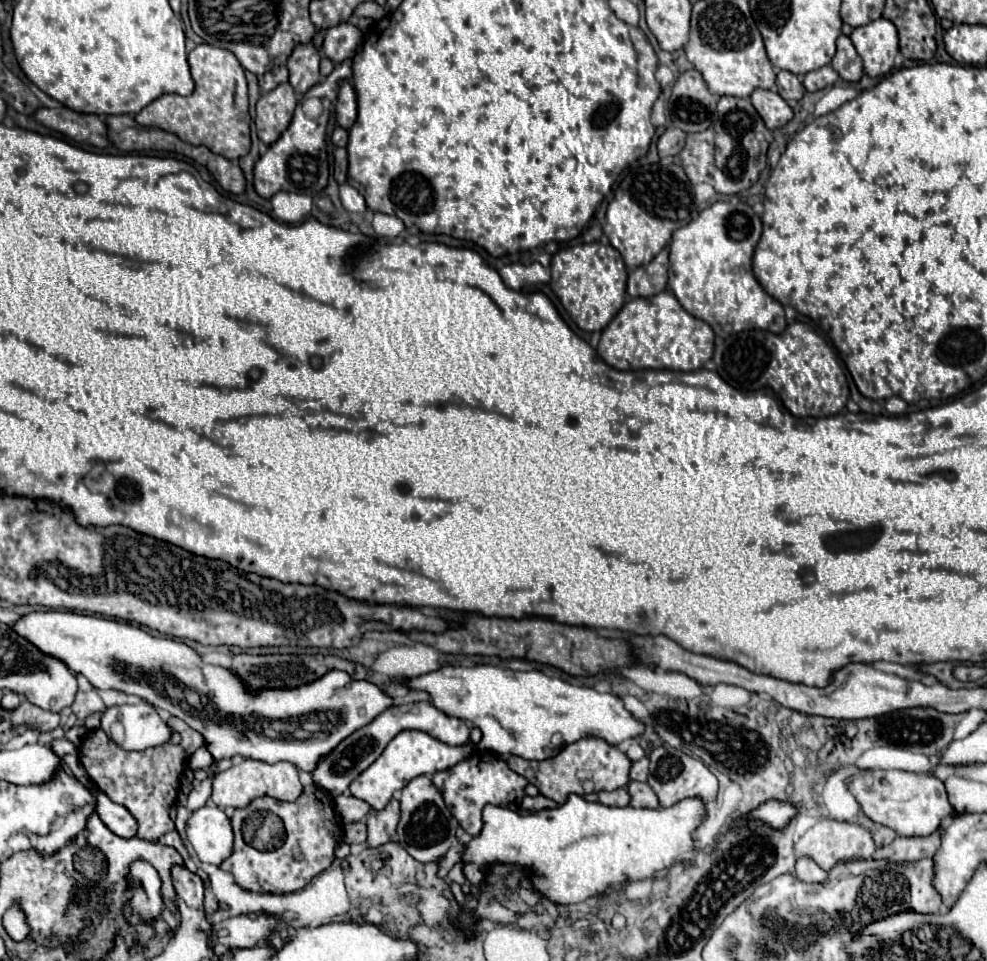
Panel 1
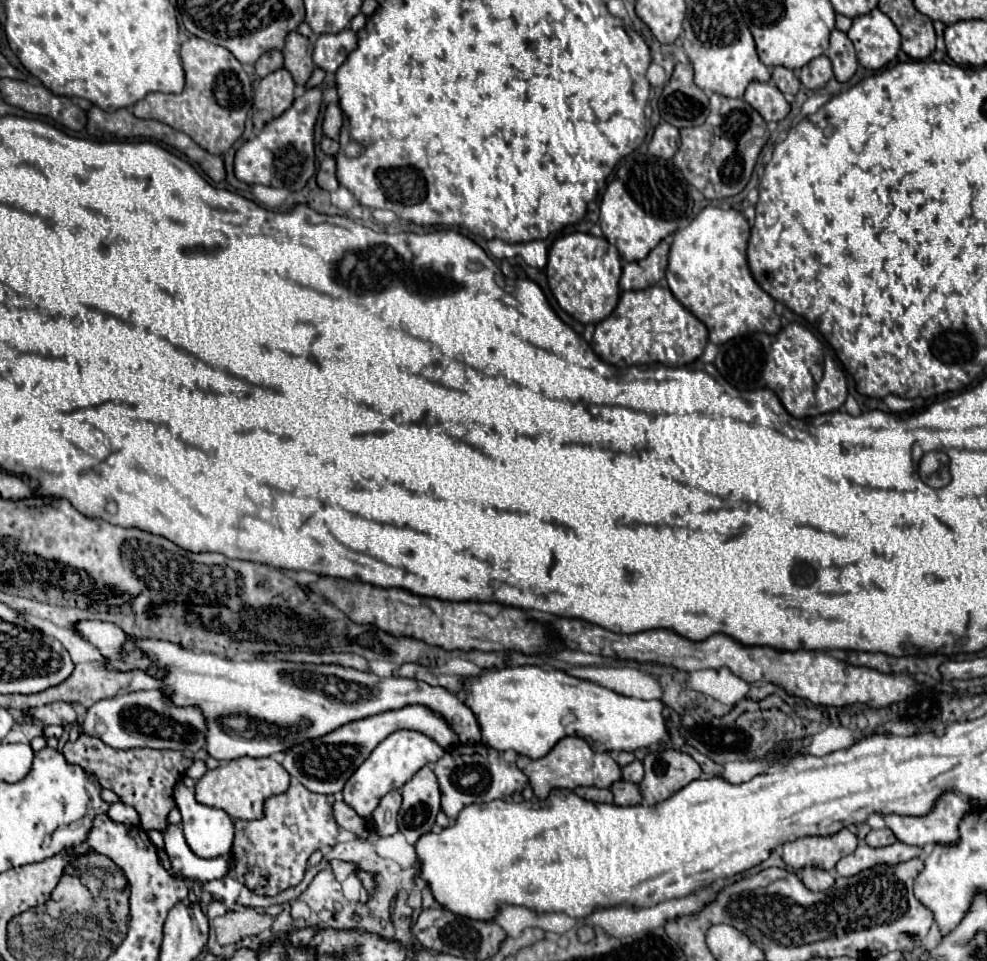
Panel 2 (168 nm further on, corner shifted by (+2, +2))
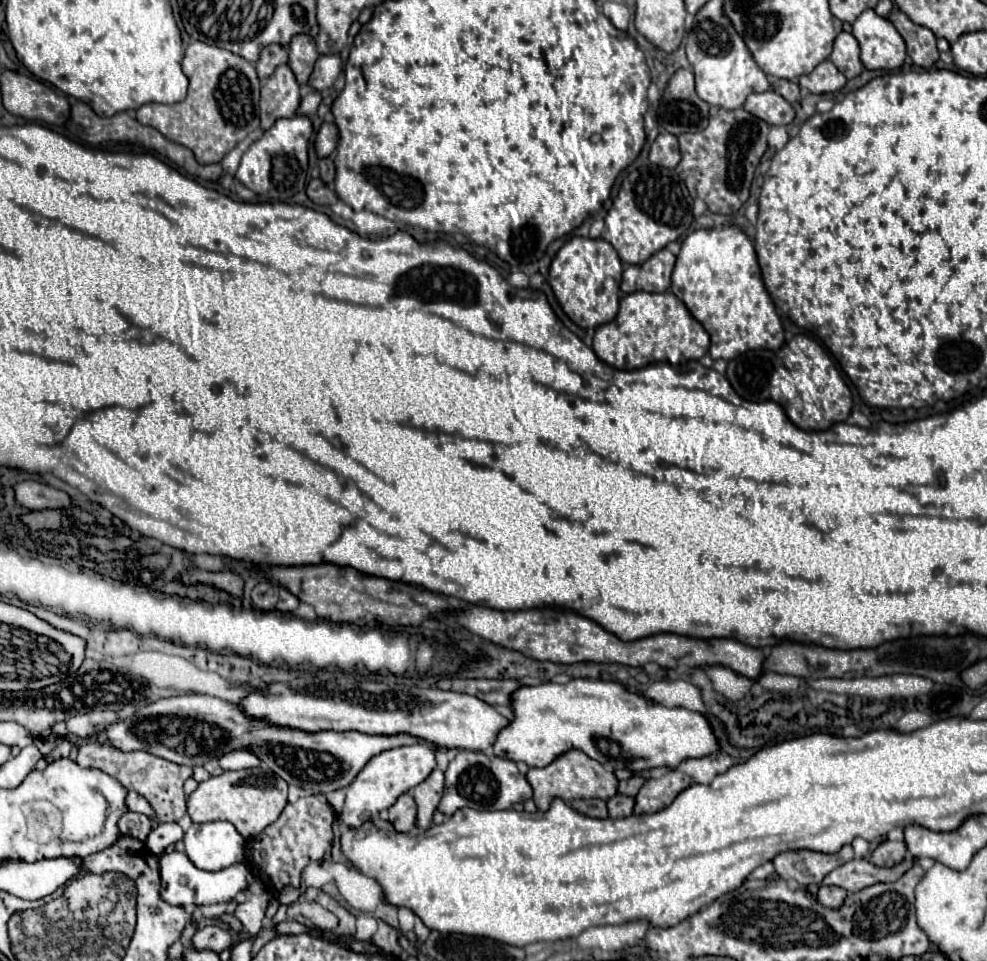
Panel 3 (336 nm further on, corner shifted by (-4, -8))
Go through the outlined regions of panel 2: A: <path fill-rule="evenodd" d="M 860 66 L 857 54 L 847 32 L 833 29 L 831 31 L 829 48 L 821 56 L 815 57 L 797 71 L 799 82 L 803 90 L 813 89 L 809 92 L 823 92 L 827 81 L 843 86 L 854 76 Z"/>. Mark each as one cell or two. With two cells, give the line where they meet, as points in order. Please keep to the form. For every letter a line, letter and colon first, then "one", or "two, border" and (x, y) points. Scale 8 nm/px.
A: two, border (824, 53), (831, 63), (834, 80)

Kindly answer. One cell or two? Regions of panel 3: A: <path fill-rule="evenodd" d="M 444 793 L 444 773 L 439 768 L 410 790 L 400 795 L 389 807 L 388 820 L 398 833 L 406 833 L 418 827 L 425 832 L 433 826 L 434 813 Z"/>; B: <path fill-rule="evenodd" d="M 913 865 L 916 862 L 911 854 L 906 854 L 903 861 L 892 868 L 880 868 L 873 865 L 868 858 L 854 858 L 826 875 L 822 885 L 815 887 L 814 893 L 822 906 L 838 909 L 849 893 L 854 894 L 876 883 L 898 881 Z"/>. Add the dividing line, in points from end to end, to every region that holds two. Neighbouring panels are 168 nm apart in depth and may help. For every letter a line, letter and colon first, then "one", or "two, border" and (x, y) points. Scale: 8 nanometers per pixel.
A: two, border (408, 793), (411, 795), (416, 806), (414, 825)
B: two, border (822, 884), (835, 885), (849, 892)

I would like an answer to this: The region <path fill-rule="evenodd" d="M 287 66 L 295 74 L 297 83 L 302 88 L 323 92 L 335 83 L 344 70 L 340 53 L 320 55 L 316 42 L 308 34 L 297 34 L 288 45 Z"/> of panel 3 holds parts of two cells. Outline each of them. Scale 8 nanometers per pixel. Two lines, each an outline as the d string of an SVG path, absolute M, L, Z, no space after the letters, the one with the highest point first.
M297 34L291 38L287 50L288 62L286 65L295 74L299 86L307 88L317 58L320 57L316 42L308 34Z
M334 53L332 55L320 55L315 63L312 75L309 78L309 89L315 89L319 92L323 92L335 83L336 79L340 76L342 70L344 70L344 62L341 60L340 53Z

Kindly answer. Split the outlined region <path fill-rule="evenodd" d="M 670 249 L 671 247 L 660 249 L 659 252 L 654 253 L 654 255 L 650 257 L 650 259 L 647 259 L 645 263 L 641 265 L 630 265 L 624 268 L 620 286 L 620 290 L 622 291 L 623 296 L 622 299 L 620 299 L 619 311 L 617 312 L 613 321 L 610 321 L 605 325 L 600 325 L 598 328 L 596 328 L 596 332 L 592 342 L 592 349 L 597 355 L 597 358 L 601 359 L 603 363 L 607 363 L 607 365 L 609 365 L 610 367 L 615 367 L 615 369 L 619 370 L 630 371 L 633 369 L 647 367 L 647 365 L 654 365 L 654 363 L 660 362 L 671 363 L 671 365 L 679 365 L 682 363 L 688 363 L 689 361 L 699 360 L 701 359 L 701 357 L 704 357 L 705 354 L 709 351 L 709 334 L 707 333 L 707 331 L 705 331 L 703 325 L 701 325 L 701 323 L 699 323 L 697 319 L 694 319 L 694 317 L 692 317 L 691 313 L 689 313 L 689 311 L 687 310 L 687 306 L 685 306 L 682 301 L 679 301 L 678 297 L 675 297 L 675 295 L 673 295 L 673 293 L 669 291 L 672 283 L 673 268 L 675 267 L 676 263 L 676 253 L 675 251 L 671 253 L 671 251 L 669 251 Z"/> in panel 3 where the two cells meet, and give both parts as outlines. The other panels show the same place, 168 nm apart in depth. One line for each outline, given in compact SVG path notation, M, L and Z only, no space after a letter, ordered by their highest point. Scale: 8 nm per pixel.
M671 247L660 249L650 259L641 265L630 265L624 268L620 290L622 294L635 293L635 291L646 291L653 293L666 293L670 290L672 283L673 268L676 263L676 253L669 251Z
M635 291L622 296L615 319L596 328L592 343L603 363L630 371L660 362L679 365L699 360L710 349L710 336L672 292Z

